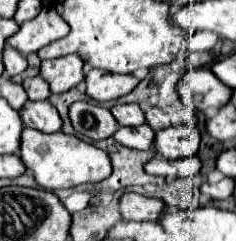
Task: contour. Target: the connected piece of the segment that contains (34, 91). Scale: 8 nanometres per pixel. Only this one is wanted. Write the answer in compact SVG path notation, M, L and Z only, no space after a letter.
M41 76L25 78L25 80L23 80L23 88L25 88L29 100L47 100L49 94L51 94L49 84L47 84Z

